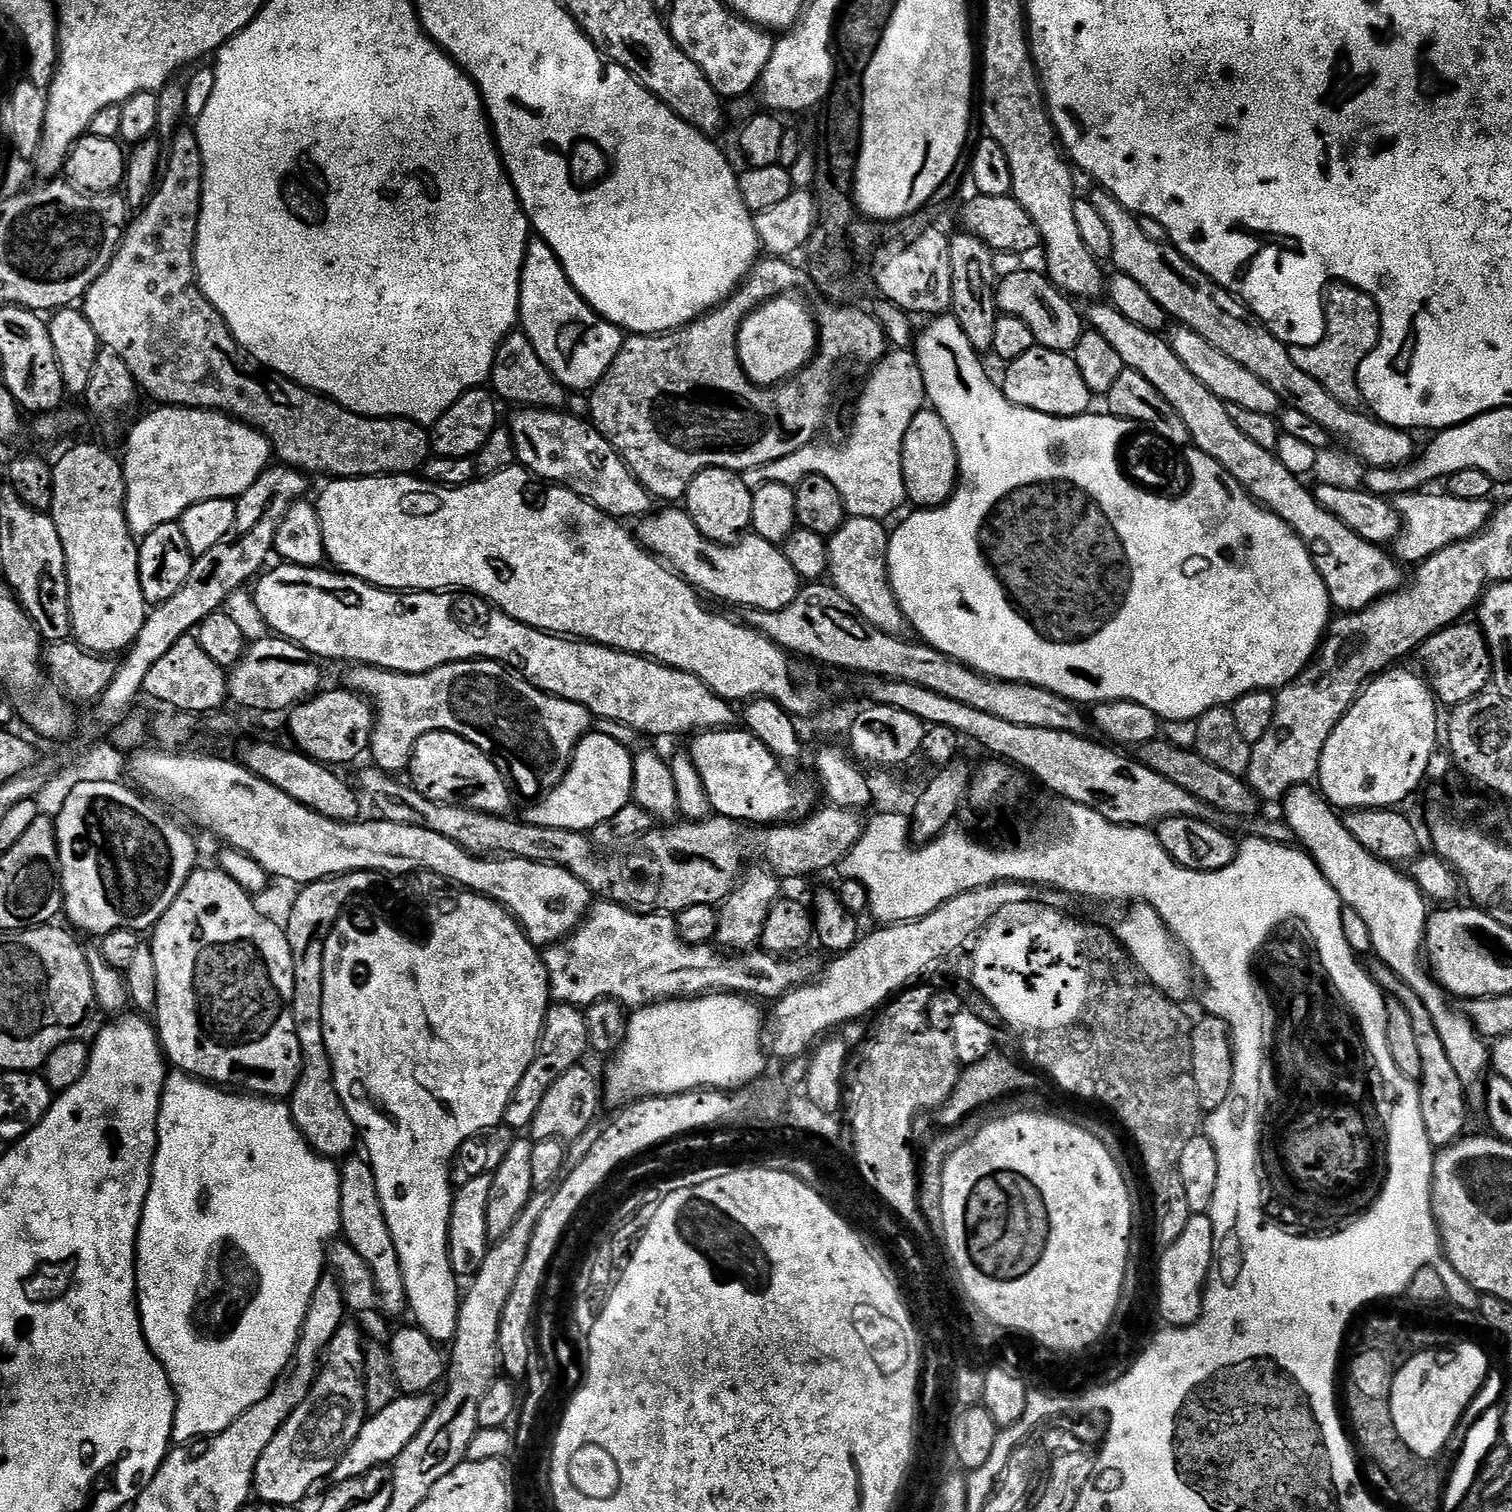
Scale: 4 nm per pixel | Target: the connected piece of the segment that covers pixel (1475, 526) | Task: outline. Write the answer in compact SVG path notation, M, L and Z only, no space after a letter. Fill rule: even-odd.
M1417 490L1415 492L1406 492L1394 500L1394 507L1400 515L1400 536L1394 542L1394 556L1401 565L1419 566L1433 556L1438 550L1442 550L1451 544L1457 544L1459 540L1468 540L1471 536L1476 536L1483 530L1492 518L1494 504L1491 499L1471 500L1470 498L1454 498L1440 492L1428 492Z

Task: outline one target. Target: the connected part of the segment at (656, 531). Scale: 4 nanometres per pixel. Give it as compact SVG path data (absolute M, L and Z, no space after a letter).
M668 506L665 512L659 510L643 517L634 528L634 535L641 546L659 558L676 575L705 597L725 600L728 604L741 604L744 610L769 612L782 610L798 598L802 581L798 570L790 566L783 547L766 542L766 538L748 534L739 542L716 544L694 526L687 511Z

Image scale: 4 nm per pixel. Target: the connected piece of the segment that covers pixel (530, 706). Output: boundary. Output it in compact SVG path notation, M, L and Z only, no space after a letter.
M463 660L422 674L391 672L385 668L372 668L368 664L358 664L347 670L347 687L374 705L376 725L372 731L371 763L389 774L407 773L412 751L422 734L449 732L478 746L478 750L489 756L494 766L504 773L519 795L521 792L524 796L540 798L560 785L568 772L568 765L572 763L578 742L588 735L594 723L592 713L578 702L538 690L529 680L493 660Z

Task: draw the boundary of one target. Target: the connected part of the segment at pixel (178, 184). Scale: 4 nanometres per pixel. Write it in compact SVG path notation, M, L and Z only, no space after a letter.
M187 126L177 128L175 134L170 137L170 144L172 144L172 153L169 156L167 153L166 163L162 168L162 179L159 181L158 187L153 191L152 199L148 201L144 208L135 213L134 219L124 229L124 236L120 239L120 245L110 262L110 266L106 266L106 270L98 278L98 282L94 282L90 286L90 290L85 294L82 301L84 316L90 322L90 326L94 326L94 334L98 334L101 345L114 350L114 354L118 354L118 358L122 358L122 362L126 362L126 366L130 366L130 374L134 374L141 393L149 392L154 399L158 400L156 402L164 406L206 408L210 412L222 412L225 416L231 416L235 419L243 420L246 424L251 424L252 427L260 429L267 436L268 441L272 444L273 453L277 457L281 456L289 464L287 466L289 469L299 470L304 474L309 474L308 472L325 472L328 478L412 474L417 470L423 469L430 459L430 436L421 425L403 418L359 416L356 412L350 412L346 408L341 408L339 404L315 392L309 392L307 388L301 388L293 380L287 380L284 376L277 376L271 370L265 370L232 337L232 331L228 329L228 324L222 318L222 314L218 314L218 310L214 310L212 303L202 294L200 283L196 280L196 231L200 221L200 203L204 197L202 150L198 146L198 138L195 131L191 127L187 128Z

